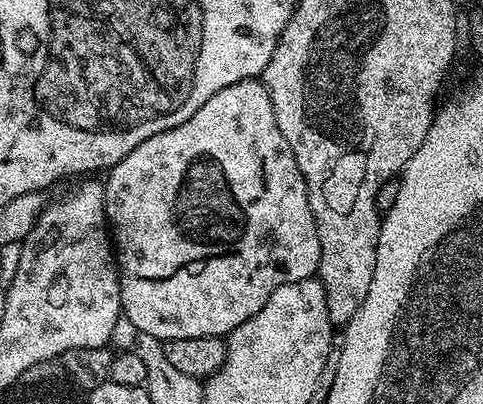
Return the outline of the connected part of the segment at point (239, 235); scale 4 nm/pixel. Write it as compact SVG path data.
M260 78L244 79L235 85L227 85L227 89L219 89L215 97L203 105L187 119L183 125L175 125L175 129L167 129L163 133L155 133L155 137L147 137L123 161L109 168L104 176L105 184L105 218L111 228L111 239L115 244L117 270L121 276L121 309L124 318L131 321L143 333L151 333L159 341L178 339L179 337L227 337L243 321L255 317L263 305L267 305L267 297L279 285L287 285L291 281L303 281L317 275L317 266L321 260L319 249L319 233L315 225L315 217L311 213L311 205L307 197L307 185L303 181L303 173L299 173L295 153L291 153L291 145L287 145L287 137L279 133L279 121L275 121L275 109L271 105L271 97L267 93Z

